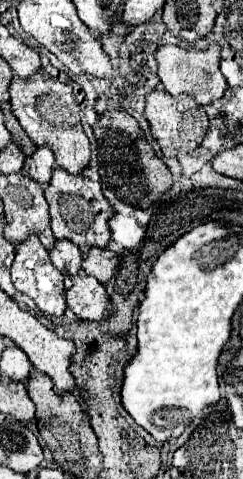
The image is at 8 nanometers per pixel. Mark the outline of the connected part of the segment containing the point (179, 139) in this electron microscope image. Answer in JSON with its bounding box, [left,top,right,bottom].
[144,90,208,158]

